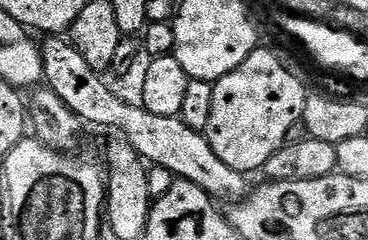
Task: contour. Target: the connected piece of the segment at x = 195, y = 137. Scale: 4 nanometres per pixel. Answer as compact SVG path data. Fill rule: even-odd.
M46 38L41 41L42 61L46 67L45 83L54 90L60 102L82 119L83 125L95 124L98 128L119 128L121 135L130 141L147 165L163 167L170 170L179 180L187 180L200 186L214 197L215 201L230 200L241 202L248 195L246 188L247 173L232 170L220 158L216 158L216 150L206 141L203 133L192 130L183 122L181 116L165 116L152 114L137 103L129 104L121 100L106 85L106 76L92 70L88 62L84 62L84 54L76 50L66 38ZM46 40L46 41L45 41Z

